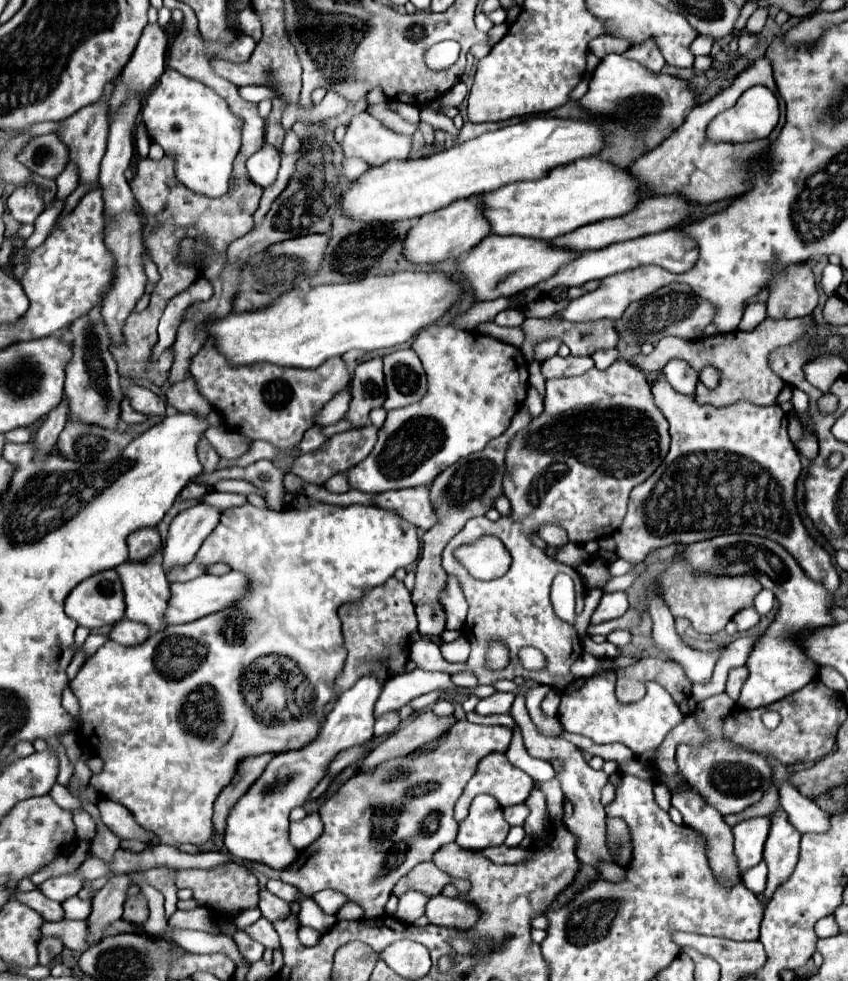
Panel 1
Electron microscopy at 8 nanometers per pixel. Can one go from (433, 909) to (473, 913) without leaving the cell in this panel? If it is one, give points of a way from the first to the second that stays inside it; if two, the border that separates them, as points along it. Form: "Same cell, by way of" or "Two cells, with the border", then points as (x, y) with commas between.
Same cell, by way of (459, 910)

